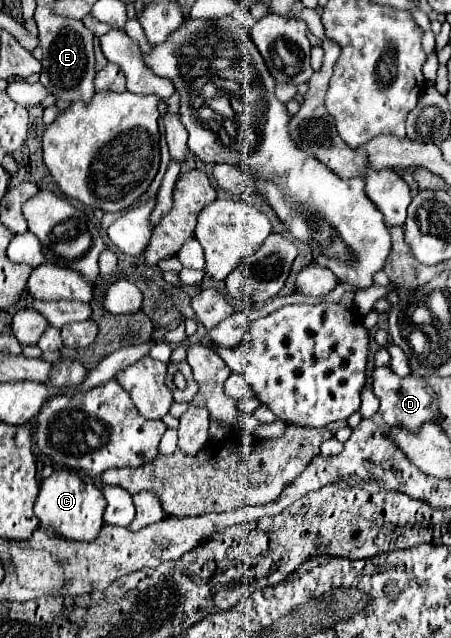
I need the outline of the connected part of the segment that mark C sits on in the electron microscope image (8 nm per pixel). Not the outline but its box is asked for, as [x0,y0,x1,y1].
[35,469,107,541]

